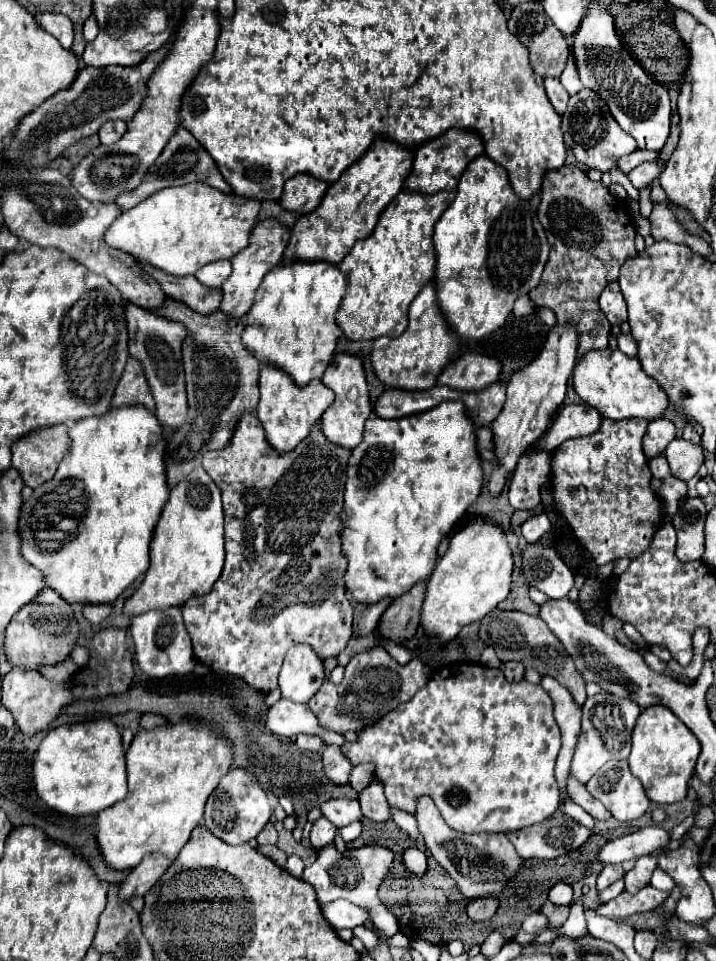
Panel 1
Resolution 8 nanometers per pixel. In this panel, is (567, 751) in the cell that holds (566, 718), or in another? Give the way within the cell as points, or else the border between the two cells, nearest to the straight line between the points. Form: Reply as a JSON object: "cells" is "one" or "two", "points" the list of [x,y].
{"cells":"one","points":[[568,735]]}

